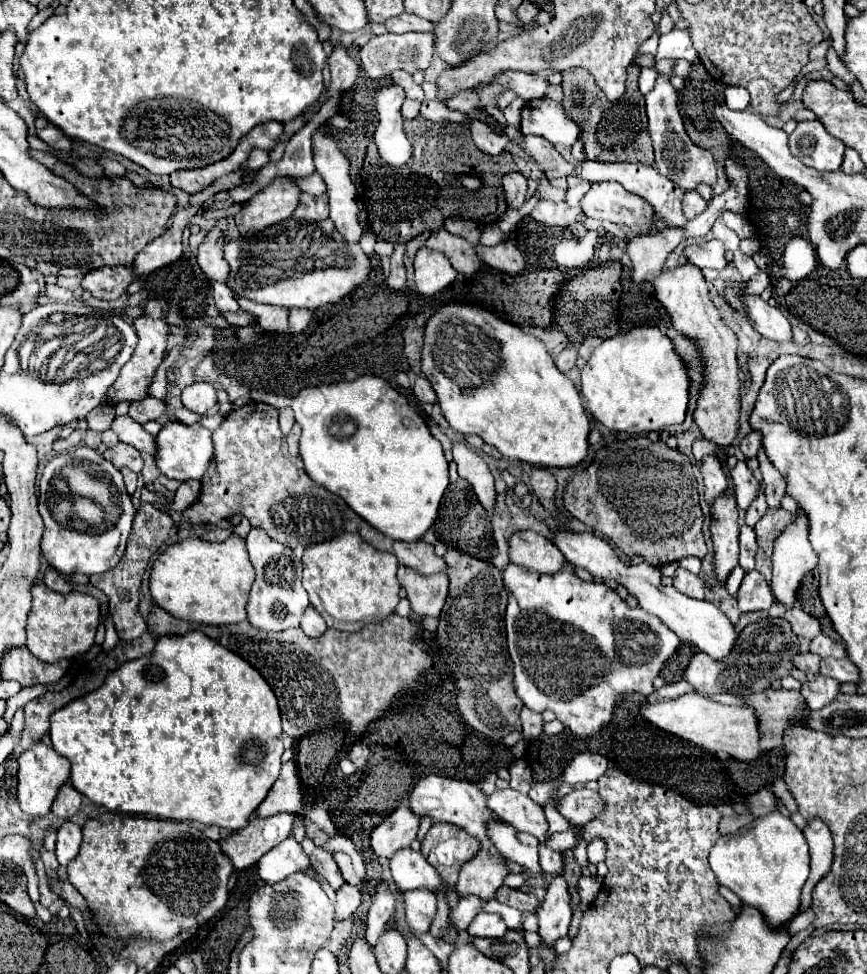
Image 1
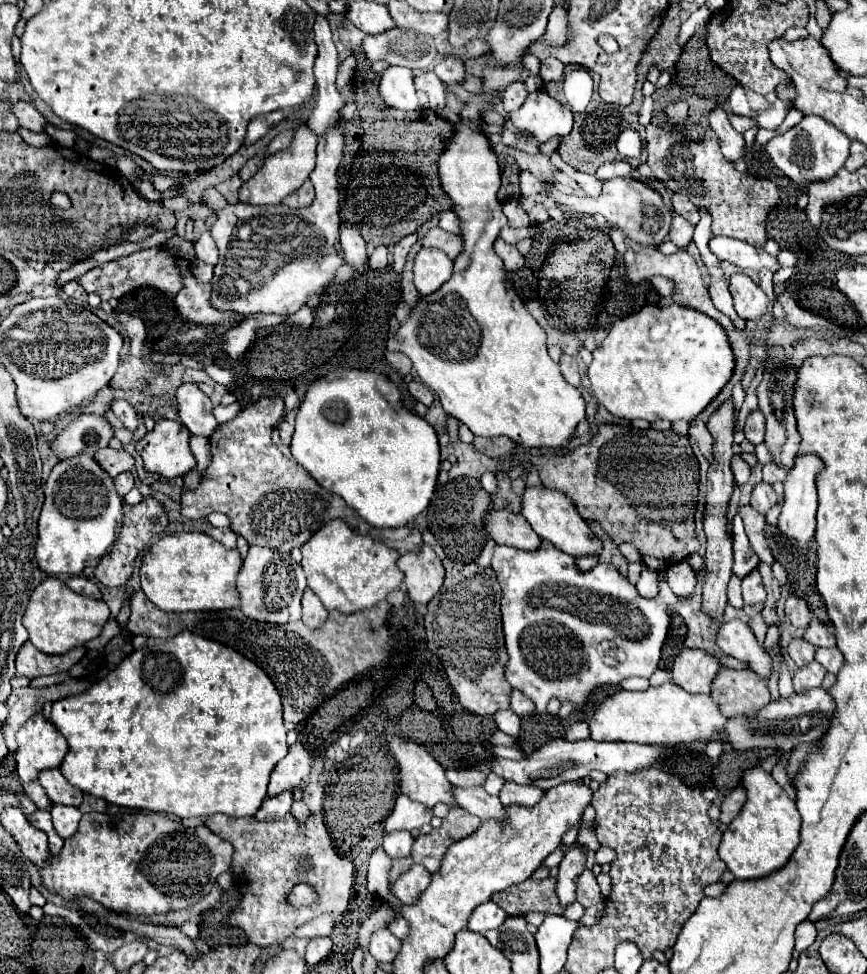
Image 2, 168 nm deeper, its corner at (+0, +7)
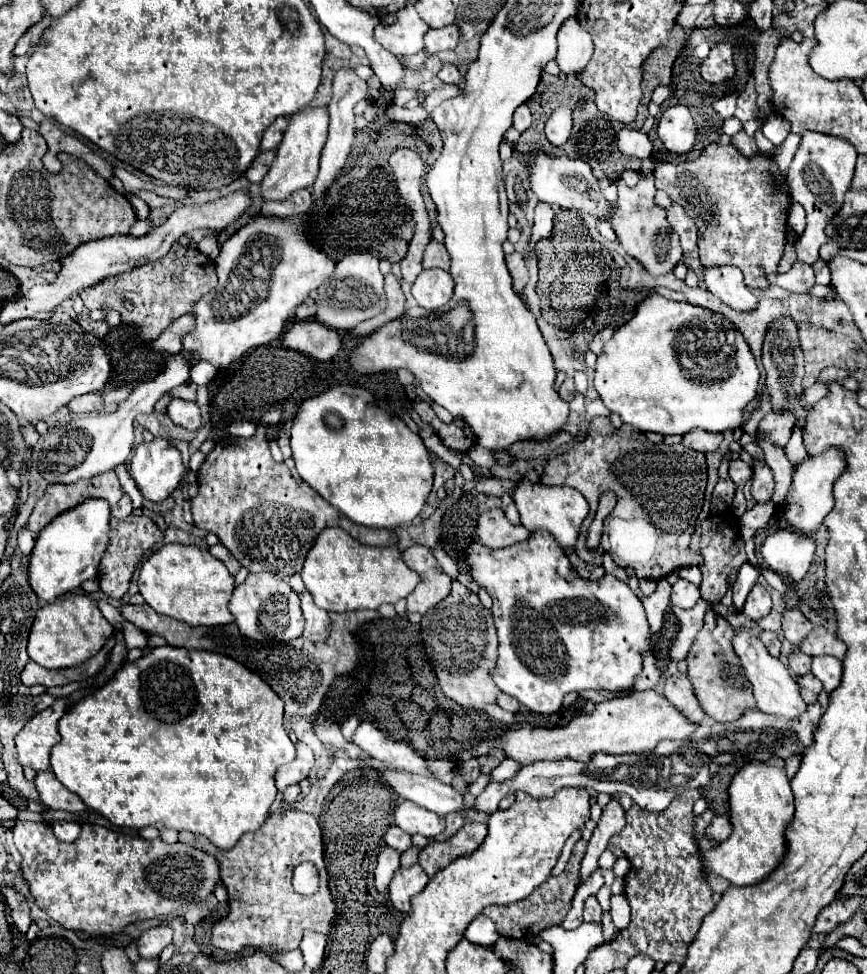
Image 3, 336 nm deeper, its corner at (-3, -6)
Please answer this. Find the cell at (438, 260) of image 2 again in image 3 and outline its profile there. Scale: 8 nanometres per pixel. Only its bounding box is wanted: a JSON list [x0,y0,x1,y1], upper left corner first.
[411,269,453,309]

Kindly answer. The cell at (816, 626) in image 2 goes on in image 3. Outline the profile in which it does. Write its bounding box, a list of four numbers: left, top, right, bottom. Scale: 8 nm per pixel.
[799,627,845,659]

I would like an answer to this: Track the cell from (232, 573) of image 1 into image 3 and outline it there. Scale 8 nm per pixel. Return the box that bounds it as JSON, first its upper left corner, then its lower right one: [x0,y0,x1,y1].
[139,545,235,627]

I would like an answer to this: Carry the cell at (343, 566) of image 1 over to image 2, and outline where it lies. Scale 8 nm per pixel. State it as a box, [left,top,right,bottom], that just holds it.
[302,520,404,614]

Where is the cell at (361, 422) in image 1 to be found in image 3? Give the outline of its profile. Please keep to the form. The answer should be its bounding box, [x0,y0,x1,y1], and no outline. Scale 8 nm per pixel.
[291,385,433,529]

